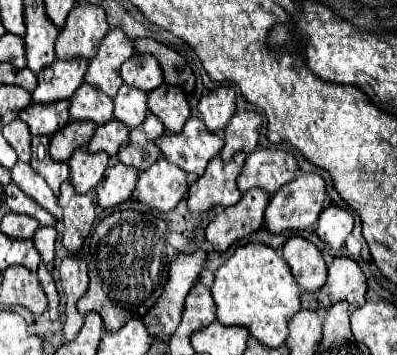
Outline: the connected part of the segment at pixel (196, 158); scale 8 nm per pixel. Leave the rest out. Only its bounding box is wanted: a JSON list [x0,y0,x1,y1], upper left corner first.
[156,118,222,176]

